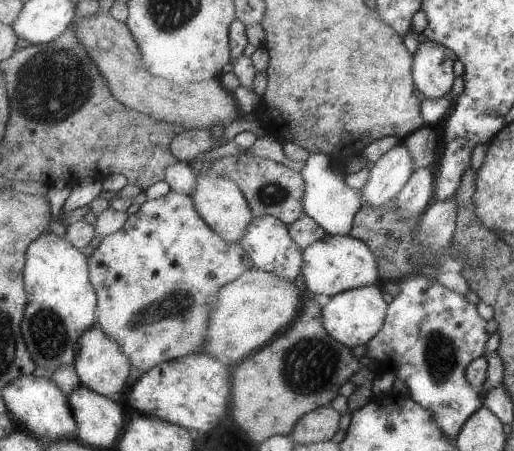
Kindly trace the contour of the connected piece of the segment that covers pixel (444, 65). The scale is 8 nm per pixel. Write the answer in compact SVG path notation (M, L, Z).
M425 39L414 54L415 84L426 98L439 98L453 90L455 70L453 60L445 55L445 49L443 44Z

